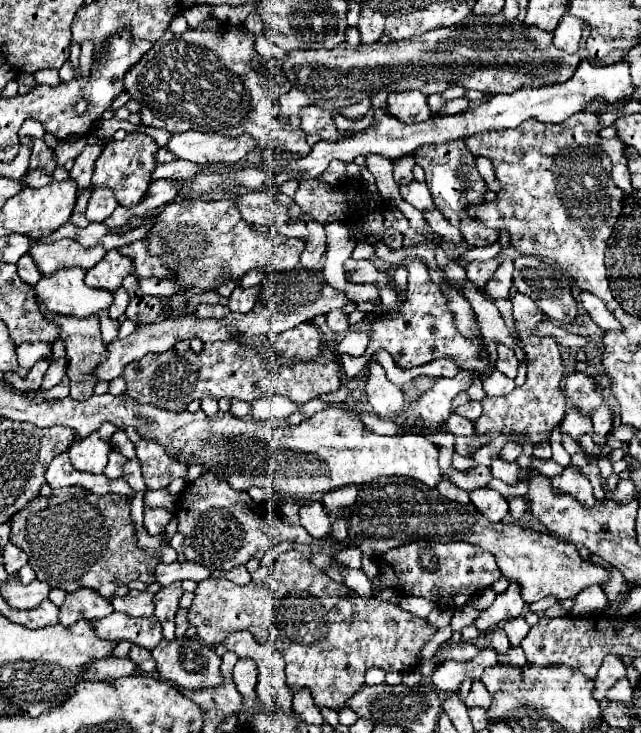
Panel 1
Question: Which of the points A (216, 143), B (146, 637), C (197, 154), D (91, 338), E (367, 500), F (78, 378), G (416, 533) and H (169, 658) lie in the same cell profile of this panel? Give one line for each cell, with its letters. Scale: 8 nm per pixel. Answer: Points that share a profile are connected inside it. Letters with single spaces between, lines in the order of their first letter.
A C
B
D F
E G
H

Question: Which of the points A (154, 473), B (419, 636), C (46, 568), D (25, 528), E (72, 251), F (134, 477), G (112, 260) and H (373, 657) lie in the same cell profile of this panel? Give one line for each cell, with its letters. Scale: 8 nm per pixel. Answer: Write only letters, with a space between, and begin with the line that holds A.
A
B H
C D
E
F
G

